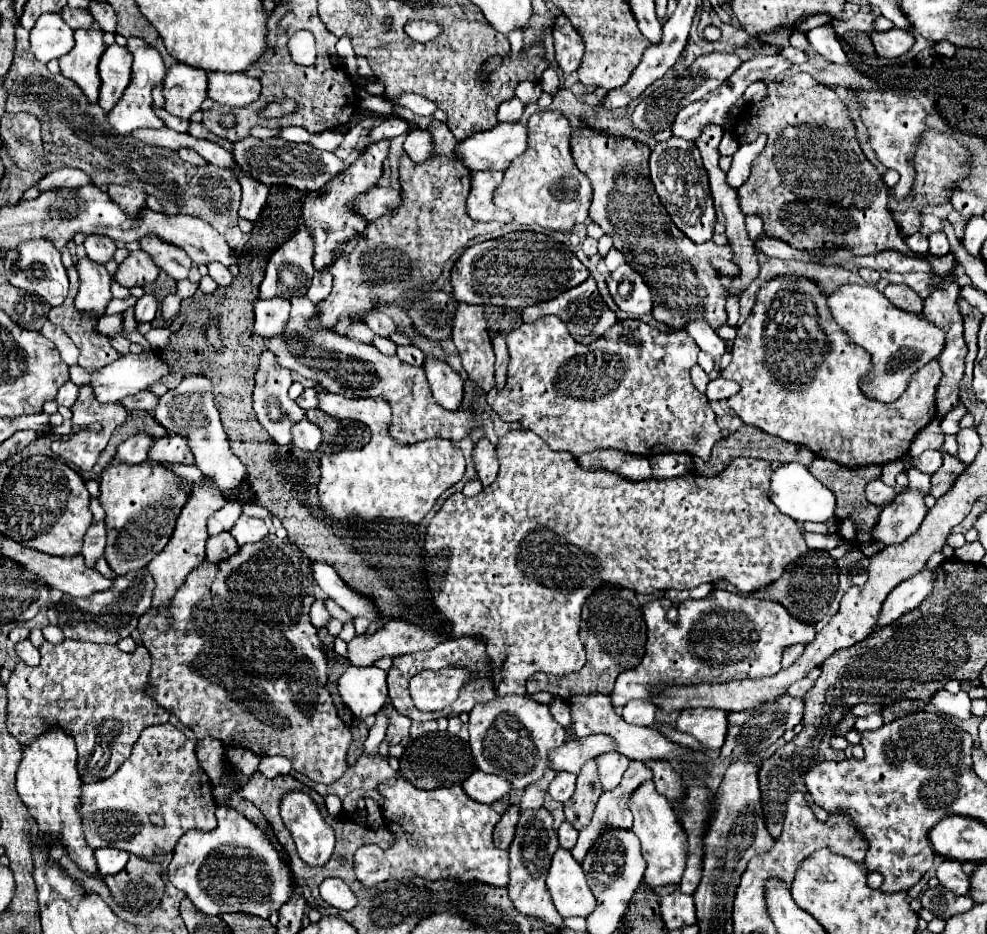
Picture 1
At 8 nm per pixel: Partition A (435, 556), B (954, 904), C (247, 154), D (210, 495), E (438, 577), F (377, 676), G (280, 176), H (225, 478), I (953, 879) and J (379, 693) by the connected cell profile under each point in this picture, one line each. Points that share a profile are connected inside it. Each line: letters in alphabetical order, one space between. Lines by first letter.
A E
B
C G
D
F J
H
I

